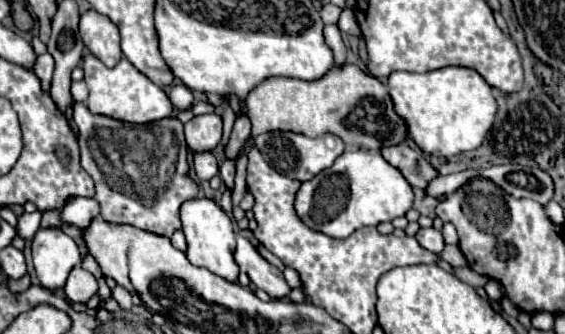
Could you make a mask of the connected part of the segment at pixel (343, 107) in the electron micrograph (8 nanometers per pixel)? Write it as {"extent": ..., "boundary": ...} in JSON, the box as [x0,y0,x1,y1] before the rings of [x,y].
{"extent":[232,65,408,222],"boundary":[[[356,65],[334,67],[322,79],[316,81],[302,81],[290,77],[264,79],[244,99],[244,115],[250,119],[252,135],[242,159],[236,163],[236,187],[232,193],[232,211],[237,222],[245,217],[245,212],[239,205],[246,193],[246,165],[248,165],[246,155],[260,133],[294,131],[308,137],[334,133],[346,145],[370,151],[378,151],[388,145],[398,145],[408,137],[406,123],[394,113],[386,85]]]}

